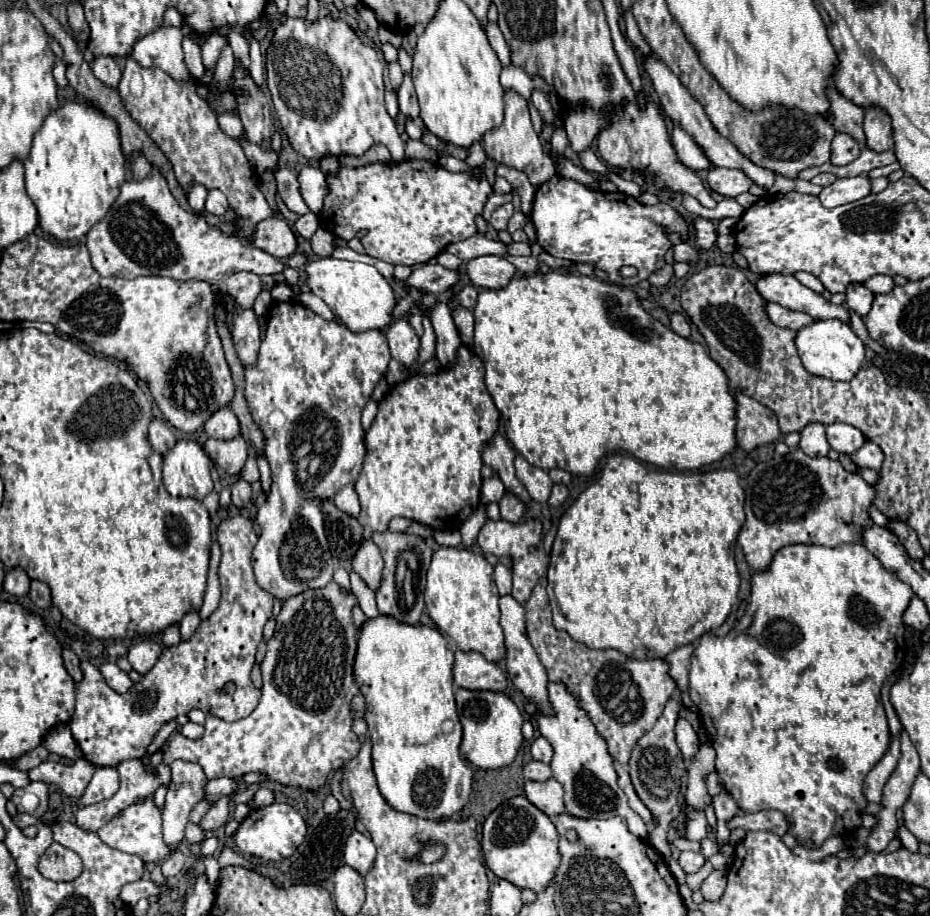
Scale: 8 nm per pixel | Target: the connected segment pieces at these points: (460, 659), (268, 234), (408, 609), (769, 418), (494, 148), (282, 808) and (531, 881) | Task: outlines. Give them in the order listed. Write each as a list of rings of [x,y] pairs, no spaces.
[[[457,651],[455,653],[455,685],[463,689],[487,689],[487,691],[505,691],[507,677],[497,667],[497,663],[487,661],[481,653],[475,651]]]
[[[269,217],[257,225],[253,247],[263,249],[277,259],[291,257],[297,249],[297,237],[283,217]]]
[[[373,531],[371,533],[373,543],[377,543],[383,559],[383,579],[381,587],[375,593],[377,595],[377,607],[381,615],[393,615],[399,623],[417,625],[419,617],[423,613],[423,591],[425,591],[425,573],[431,563],[433,549],[417,535],[405,535],[405,533],[391,533],[391,531]]]
[[[735,393],[737,401],[737,427],[735,427],[735,437],[737,437],[737,447],[751,451],[759,445],[777,441],[781,437],[779,425],[777,425],[777,415],[761,405],[759,401]]]
[[[505,91],[505,121],[503,121],[503,125],[485,133],[483,147],[485,147],[485,153],[495,163],[509,165],[509,167],[515,167],[515,169],[523,171],[529,177],[529,181],[533,183],[533,187],[539,187],[541,183],[549,181],[557,173],[555,165],[553,165],[553,159],[549,157],[549,153],[545,153],[537,133],[533,131],[527,101],[515,91]]]
[[[271,803],[267,807],[253,809],[235,831],[233,841],[239,847],[239,851],[247,855],[255,855],[267,861],[281,861],[281,859],[291,857],[297,851],[305,835],[307,835],[307,823],[299,811],[295,811],[287,803]]]
[[[523,795],[513,797],[491,811],[483,823],[481,845],[485,865],[493,871],[495,877],[505,879],[519,889],[531,889],[535,893],[547,887],[561,859],[557,851],[557,831],[553,821]]]

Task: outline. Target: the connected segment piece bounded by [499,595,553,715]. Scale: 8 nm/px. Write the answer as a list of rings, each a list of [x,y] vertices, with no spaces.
[[[511,595],[501,597],[499,607],[501,607],[501,627],[503,627],[503,633],[505,633],[505,647],[507,647],[507,655],[505,655],[507,675],[513,681],[513,685],[525,695],[525,699],[539,707],[541,715],[553,715],[553,705],[549,703],[549,693],[547,693],[547,685],[549,685],[547,669],[539,661],[529,639],[525,637],[525,609]]]

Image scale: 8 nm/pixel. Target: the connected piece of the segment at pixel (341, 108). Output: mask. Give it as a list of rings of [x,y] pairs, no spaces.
[[[323,17],[323,19],[317,19],[317,21],[307,21],[307,19],[285,19],[283,25],[279,25],[275,29],[275,35],[271,39],[271,45],[267,49],[267,55],[265,55],[265,69],[267,69],[267,85],[269,85],[269,91],[271,91],[271,97],[273,97],[273,105],[275,105],[275,113],[281,121],[281,127],[285,131],[285,135],[289,137],[289,143],[291,147],[305,155],[307,159],[321,159],[321,157],[327,157],[327,155],[363,155],[371,145],[375,143],[381,143],[385,145],[389,151],[391,151],[391,157],[399,163],[403,161],[403,147],[405,143],[401,141],[397,129],[395,129],[395,123],[393,119],[387,115],[385,111],[385,103],[383,103],[383,65],[375,53],[375,49],[371,47],[365,47],[361,43],[361,39],[357,37],[357,33],[341,19],[331,19],[331,17]]]

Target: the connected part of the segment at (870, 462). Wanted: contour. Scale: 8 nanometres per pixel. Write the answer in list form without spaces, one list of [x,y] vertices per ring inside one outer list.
[[[867,441],[861,449],[857,449],[851,455],[851,459],[853,459],[853,463],[857,467],[867,467],[867,469],[875,469],[877,471],[881,467],[881,463],[883,463],[883,453],[875,443]]]

